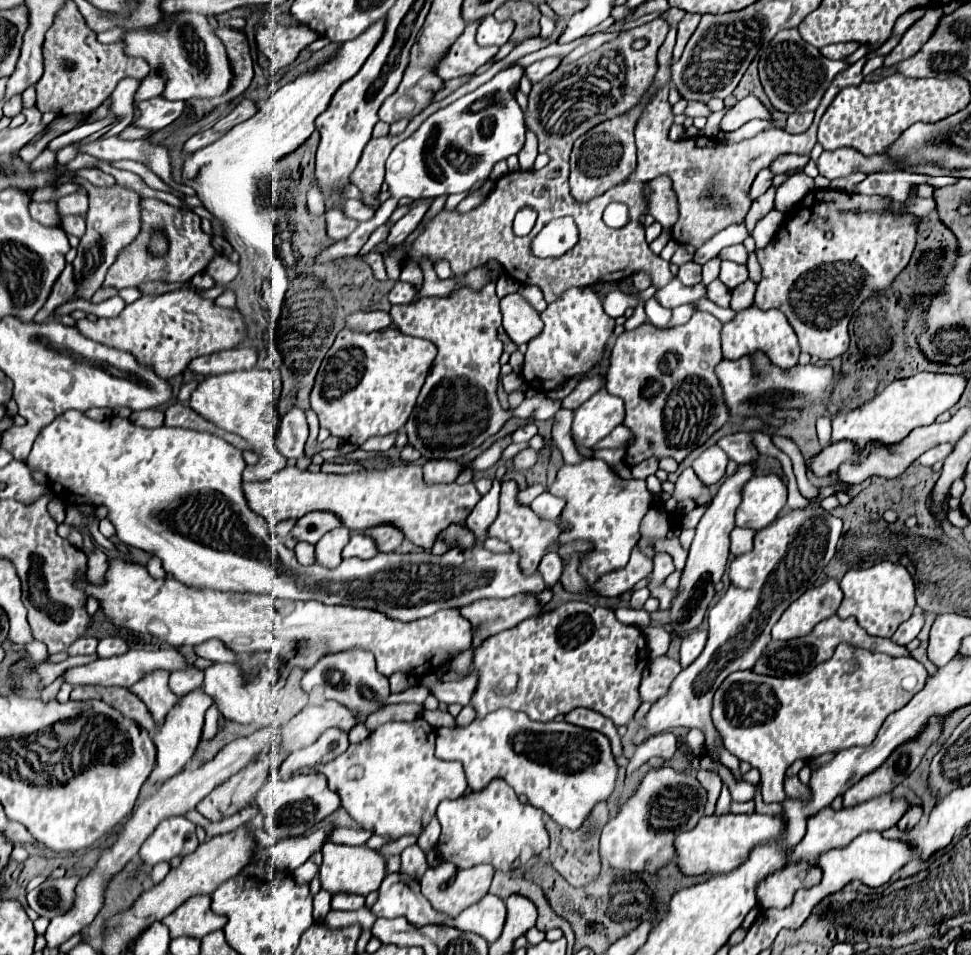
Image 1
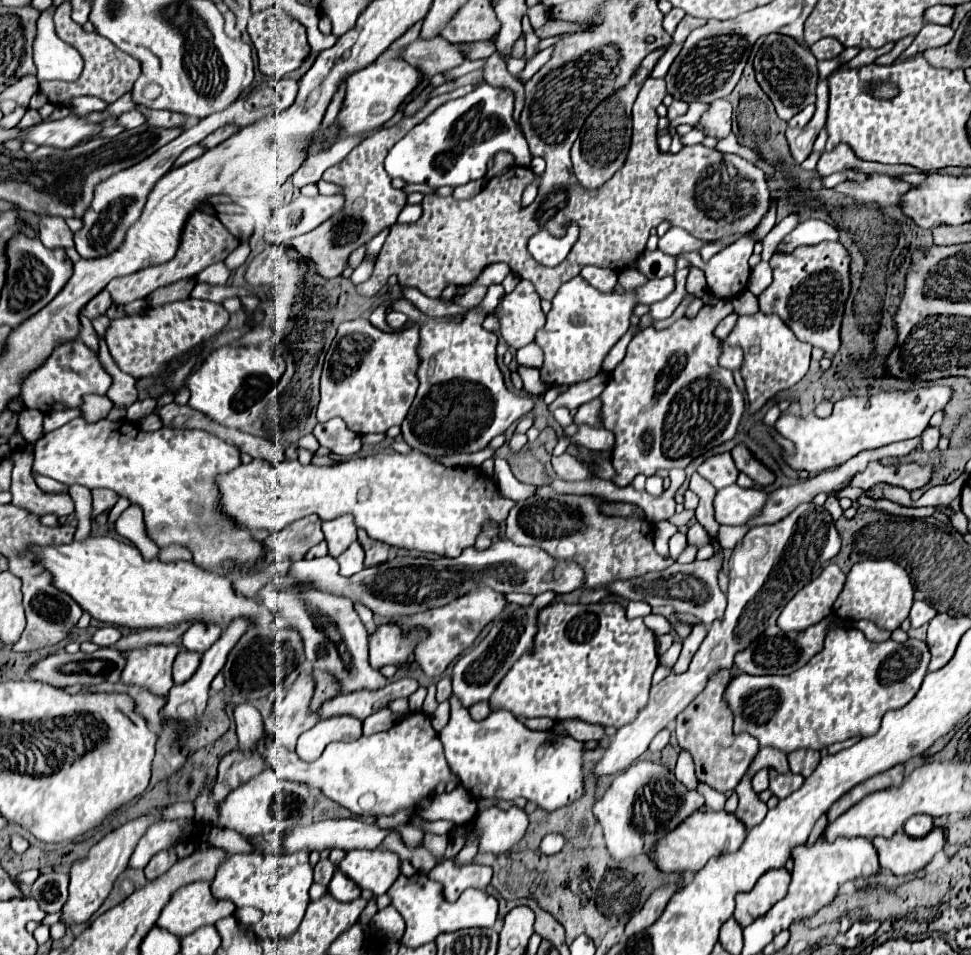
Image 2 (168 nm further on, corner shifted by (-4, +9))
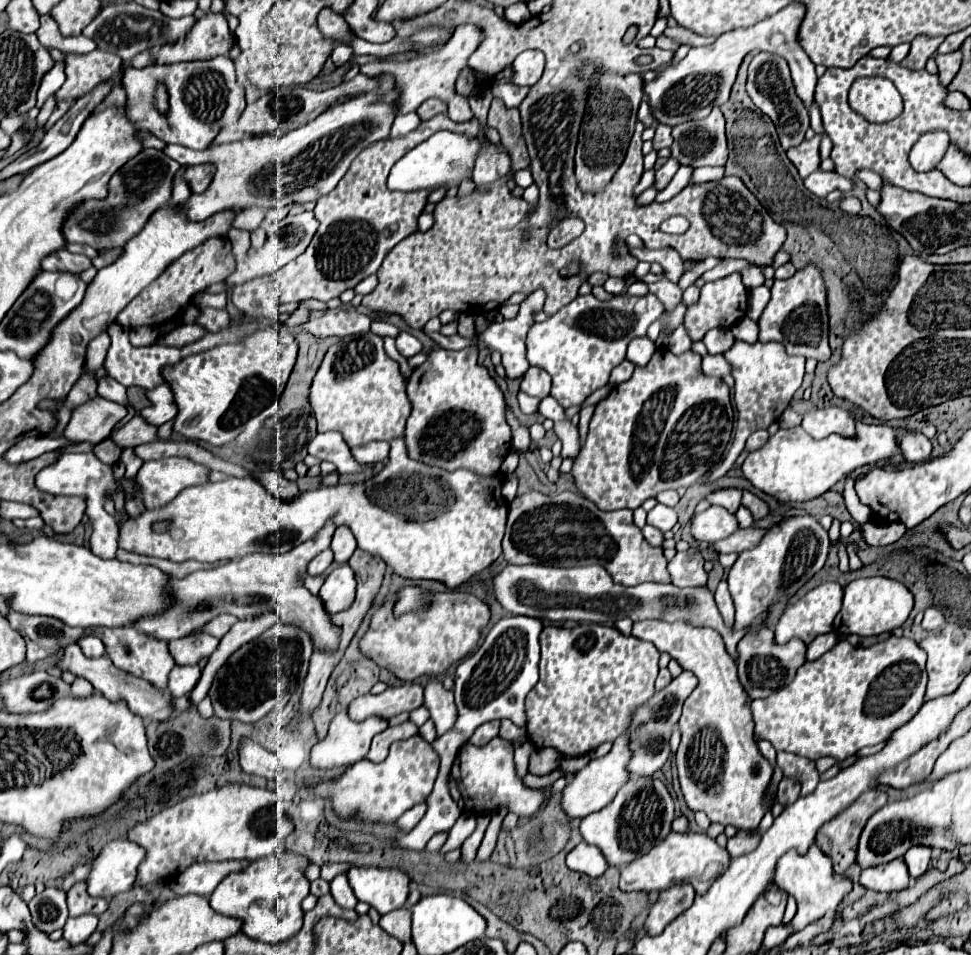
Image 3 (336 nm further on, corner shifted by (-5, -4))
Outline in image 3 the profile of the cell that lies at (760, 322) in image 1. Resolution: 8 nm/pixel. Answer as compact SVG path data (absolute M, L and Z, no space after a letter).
M735 341L735 345L725 353L727 363L731 363L731 375L735 379L733 387L733 399L737 407L737 419L735 425L735 437L727 448L727 453L721 463L717 463L705 477L707 483L717 481L723 477L737 457L741 455L747 437L757 431L757 429L767 429L771 423L779 419L779 415L789 407L791 397L795 391L801 387L803 373L805 373L805 359L803 357L789 357L785 353L785 347L781 343L745 343L745 341Z

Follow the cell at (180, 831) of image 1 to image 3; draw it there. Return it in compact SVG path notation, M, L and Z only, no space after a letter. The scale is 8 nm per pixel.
M115 839L107 843L101 853L91 861L91 871L85 879L87 893L91 897L111 899L117 893L129 891L137 877L137 867L143 861L145 851L127 843L127 839Z

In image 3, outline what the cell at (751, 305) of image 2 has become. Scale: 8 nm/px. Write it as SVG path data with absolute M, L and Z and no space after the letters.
M743 317L741 321L737 321L733 327L731 327L731 333L735 339L739 341L745 341L745 343L755 343L757 341L757 335L759 335L759 327L755 321L751 321L749 317Z

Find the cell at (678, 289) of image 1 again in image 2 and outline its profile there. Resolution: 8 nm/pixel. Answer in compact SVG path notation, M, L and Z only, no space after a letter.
M582 276L572 278L570 282L562 284L558 294L554 296L554 306L552 310L546 314L546 326L536 334L536 344L542 348L544 352L544 364L540 368L540 378L544 384L552 386L552 384L574 384L574 382L582 382L588 380L592 376L598 374L598 370L602 368L602 362L606 358L606 354L612 350L612 346L624 336L624 332L630 328L630 314L634 304L652 304L658 300L664 300L668 294L672 294L676 288L674 276L664 276L664 278L656 278L656 280L648 280L646 286L642 286L636 292L626 292L626 294L602 294L598 292L594 286L590 286Z

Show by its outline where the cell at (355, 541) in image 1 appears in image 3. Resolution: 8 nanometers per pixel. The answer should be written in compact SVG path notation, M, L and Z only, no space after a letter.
M339 565L325 579L319 597L323 597L323 607L329 615L345 611L355 597L355 575L349 565Z

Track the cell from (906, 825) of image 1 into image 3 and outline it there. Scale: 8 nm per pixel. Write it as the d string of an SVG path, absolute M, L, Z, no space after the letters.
M915 845L911 847L907 853L905 853L905 863L907 863L907 869L909 869L909 875L913 879L921 877L927 869L929 869L929 859L931 859L931 849L929 847L923 847L923 845Z

